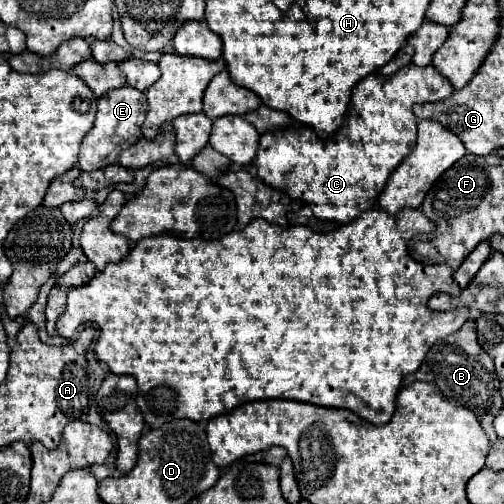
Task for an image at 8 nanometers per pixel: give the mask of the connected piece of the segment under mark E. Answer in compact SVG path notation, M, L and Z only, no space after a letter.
M124 85L124 87L118 87L118 89L104 93L98 99L94 127L82 139L78 167L82 171L96 171L96 169L104 169L104 167L116 163L120 151L130 147L132 143L136 143L142 137L140 127L144 123L144 117L146 117L146 97L142 91L138 91L130 85Z

